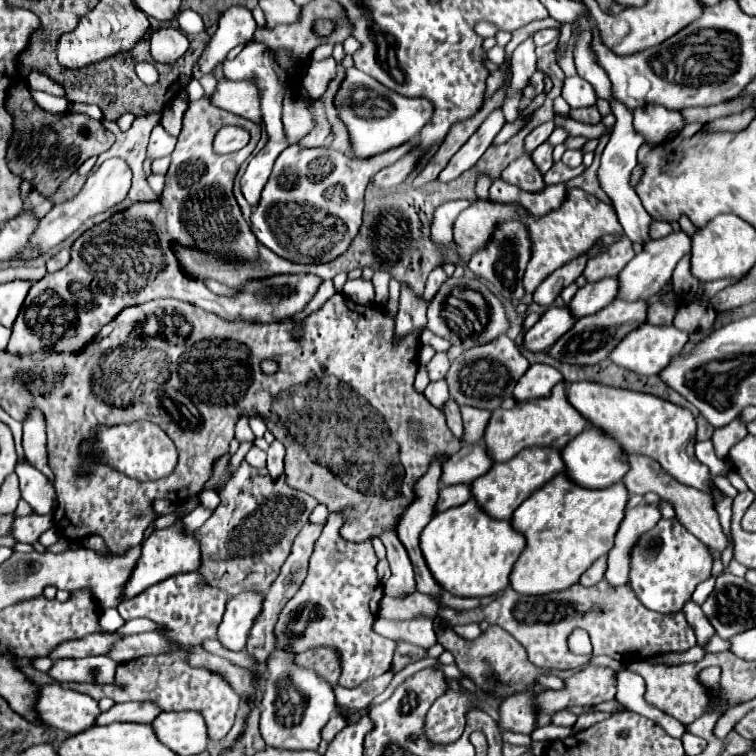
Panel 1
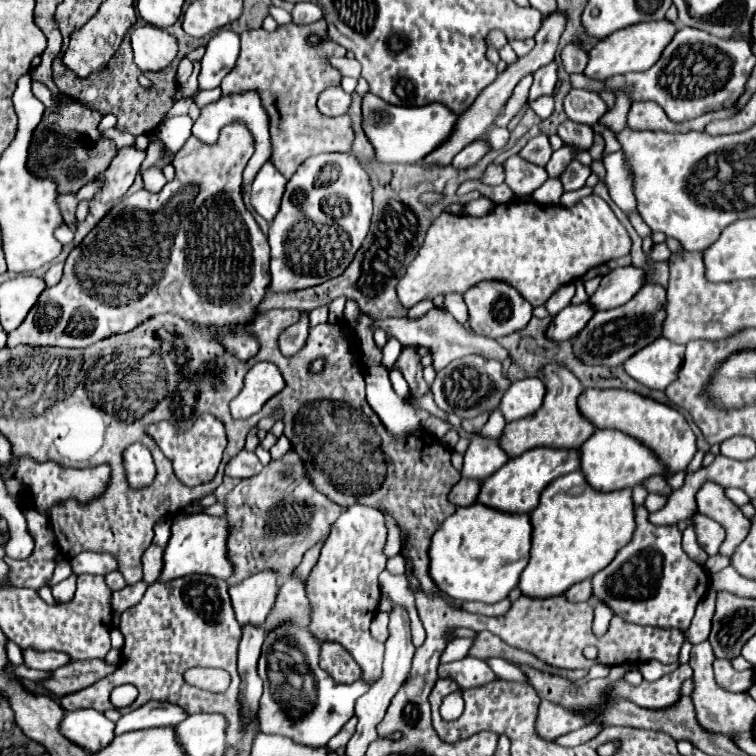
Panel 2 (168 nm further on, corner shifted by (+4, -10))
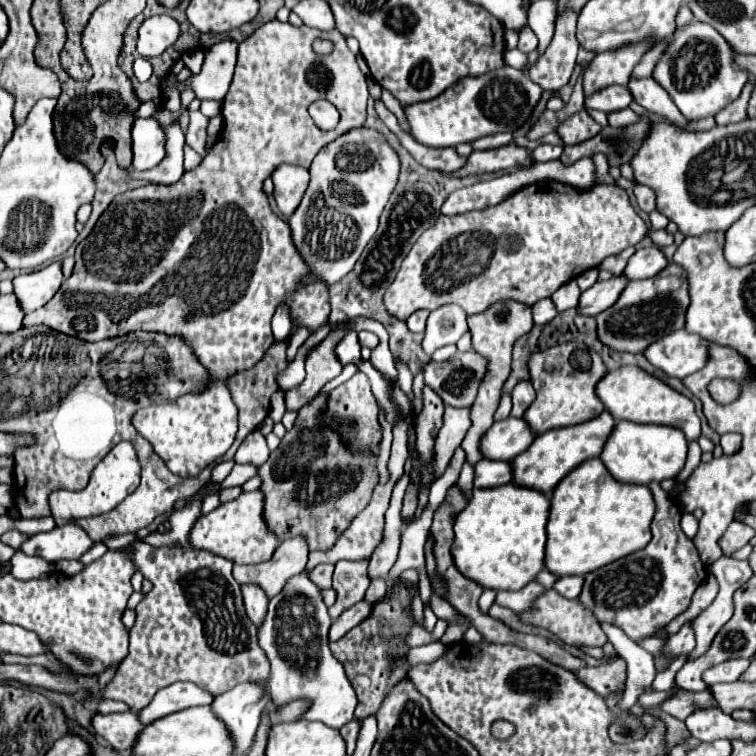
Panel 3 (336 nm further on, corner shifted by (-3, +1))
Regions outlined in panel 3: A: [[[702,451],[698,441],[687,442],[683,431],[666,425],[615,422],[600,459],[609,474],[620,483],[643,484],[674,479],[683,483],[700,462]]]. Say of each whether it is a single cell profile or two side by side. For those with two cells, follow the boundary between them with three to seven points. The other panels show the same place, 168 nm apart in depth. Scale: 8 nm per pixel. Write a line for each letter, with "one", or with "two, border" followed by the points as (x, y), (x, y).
A: two, border (688, 442), (684, 465), (676, 477)

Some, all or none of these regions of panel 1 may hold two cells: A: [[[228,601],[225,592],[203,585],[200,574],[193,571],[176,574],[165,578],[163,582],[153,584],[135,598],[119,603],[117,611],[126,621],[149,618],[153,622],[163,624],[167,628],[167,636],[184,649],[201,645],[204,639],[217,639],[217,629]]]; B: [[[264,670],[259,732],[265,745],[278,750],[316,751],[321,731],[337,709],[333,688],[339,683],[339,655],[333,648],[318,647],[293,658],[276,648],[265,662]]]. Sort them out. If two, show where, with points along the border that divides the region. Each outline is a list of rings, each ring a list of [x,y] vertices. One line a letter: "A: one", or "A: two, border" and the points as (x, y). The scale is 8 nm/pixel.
A: one
B: two, border (294, 658), (292, 660), (298, 666), (311, 669), (332, 688)

